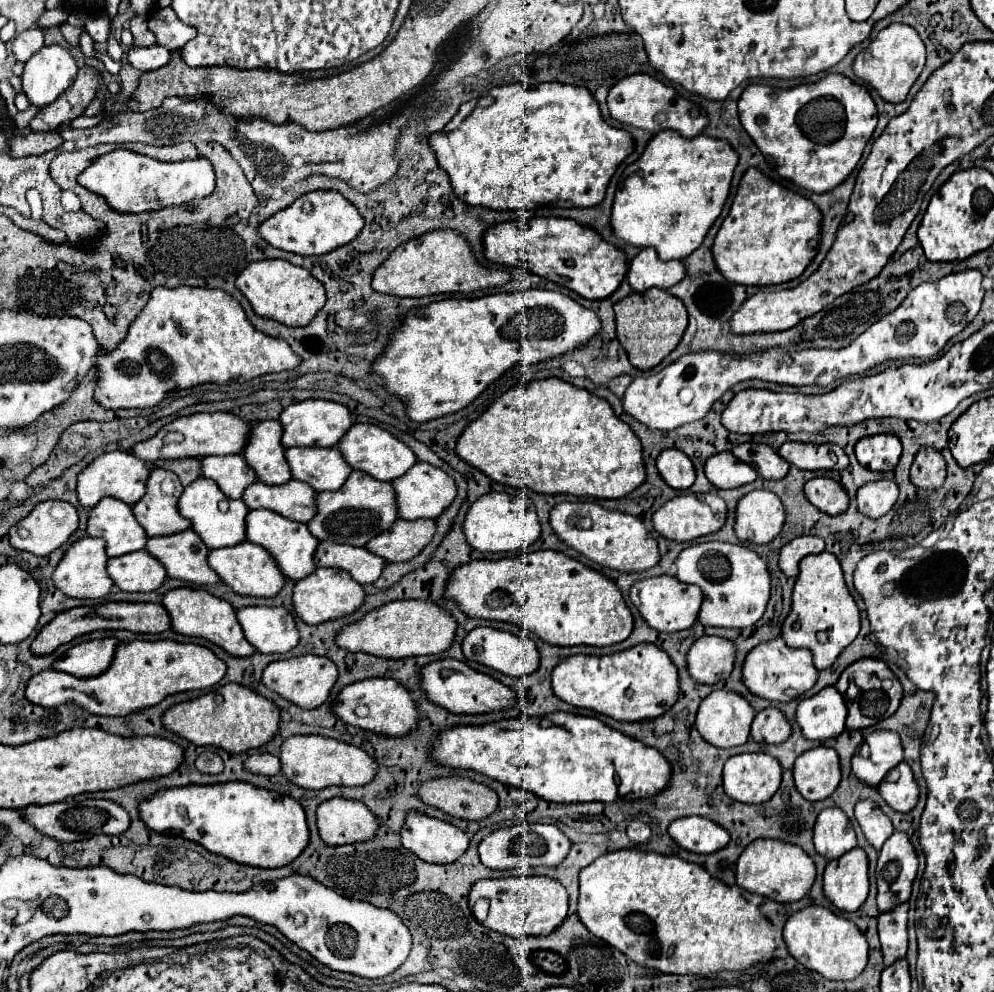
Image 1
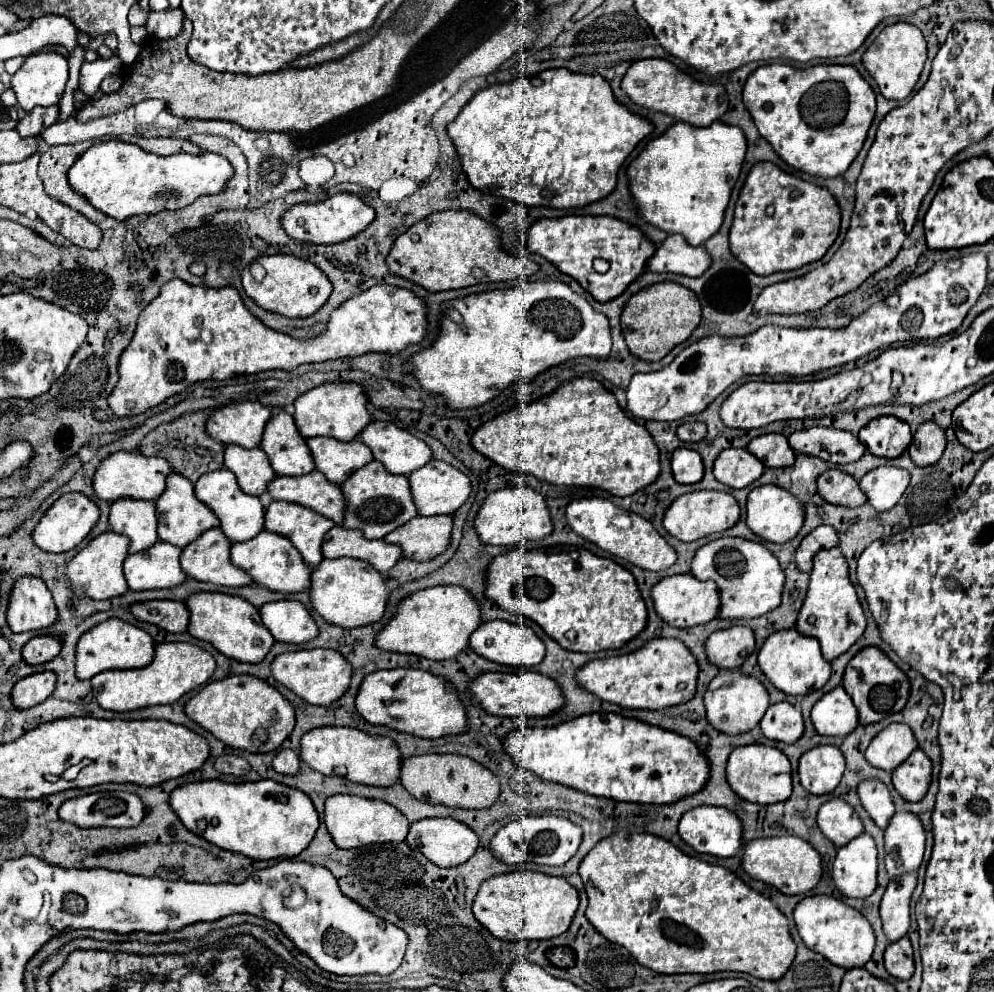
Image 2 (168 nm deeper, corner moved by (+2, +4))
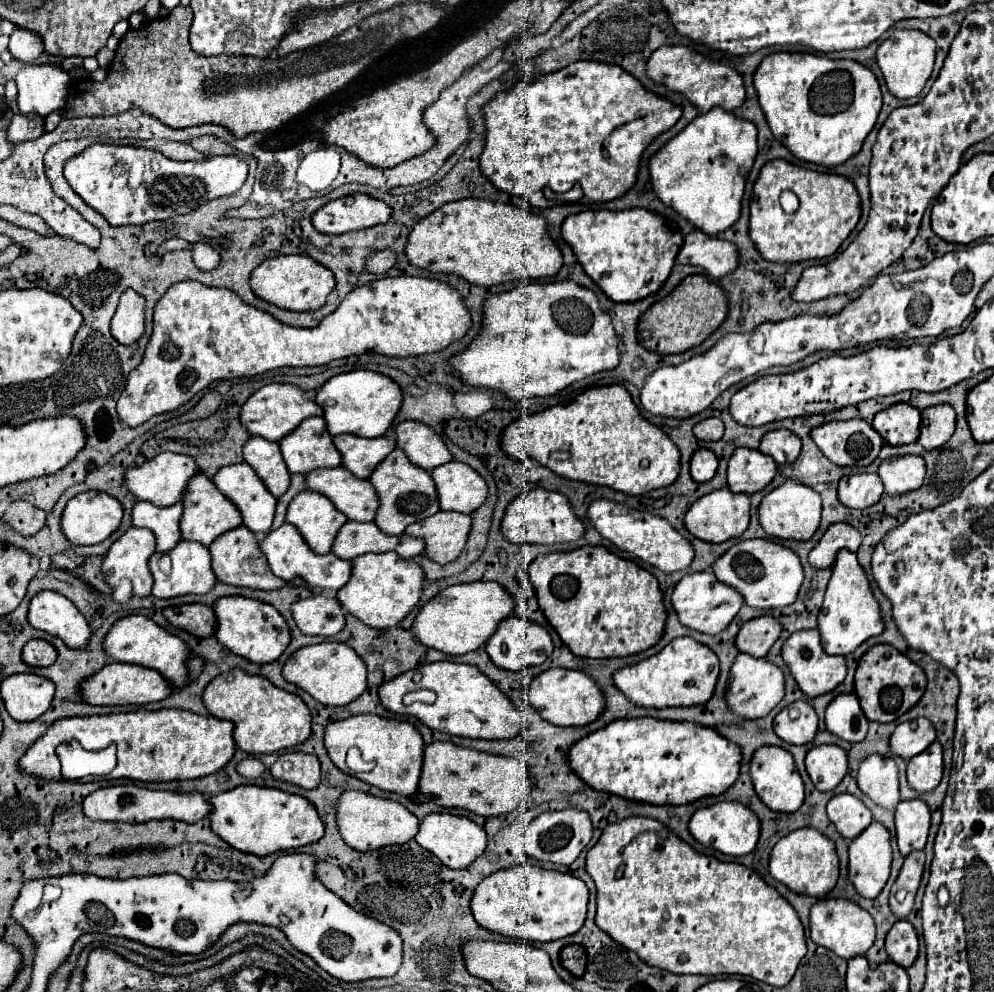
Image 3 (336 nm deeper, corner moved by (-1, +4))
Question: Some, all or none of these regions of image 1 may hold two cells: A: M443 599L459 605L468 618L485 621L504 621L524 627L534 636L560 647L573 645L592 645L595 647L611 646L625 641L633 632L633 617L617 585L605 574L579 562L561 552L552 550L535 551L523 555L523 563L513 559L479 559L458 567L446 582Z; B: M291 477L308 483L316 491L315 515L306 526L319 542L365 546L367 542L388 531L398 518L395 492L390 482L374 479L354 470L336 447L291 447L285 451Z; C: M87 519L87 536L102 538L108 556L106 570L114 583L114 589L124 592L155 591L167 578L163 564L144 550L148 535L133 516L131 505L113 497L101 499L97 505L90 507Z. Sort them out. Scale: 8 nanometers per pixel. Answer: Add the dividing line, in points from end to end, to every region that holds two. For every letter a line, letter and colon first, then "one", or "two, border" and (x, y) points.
A: one
B: two, border (354, 470), (336, 490), (325, 490), (316, 493)
C: two, border (143, 550), (135, 550), (117, 557), (111, 556), (108, 558)

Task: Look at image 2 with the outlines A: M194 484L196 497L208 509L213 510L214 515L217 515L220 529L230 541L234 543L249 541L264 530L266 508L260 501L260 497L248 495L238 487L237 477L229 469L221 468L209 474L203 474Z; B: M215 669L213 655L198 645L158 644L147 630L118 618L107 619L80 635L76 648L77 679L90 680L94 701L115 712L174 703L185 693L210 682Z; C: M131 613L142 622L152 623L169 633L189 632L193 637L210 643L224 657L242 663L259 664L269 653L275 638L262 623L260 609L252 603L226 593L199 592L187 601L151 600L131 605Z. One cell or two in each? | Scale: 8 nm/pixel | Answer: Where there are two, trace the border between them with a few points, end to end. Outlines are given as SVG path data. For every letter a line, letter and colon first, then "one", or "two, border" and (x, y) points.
A: one
B: two, border (157, 643), (152, 661), (145, 666), (108, 669), (97, 672), (90, 680)
C: two, border (183, 602), (189, 611), (188, 630)

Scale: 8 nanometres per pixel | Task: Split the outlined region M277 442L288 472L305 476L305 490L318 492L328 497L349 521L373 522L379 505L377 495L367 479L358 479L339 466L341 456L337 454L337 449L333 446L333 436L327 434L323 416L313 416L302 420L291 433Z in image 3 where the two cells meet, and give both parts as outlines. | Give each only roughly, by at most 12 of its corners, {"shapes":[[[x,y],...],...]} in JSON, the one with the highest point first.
{"shapes":[[[323,416],[277,442],[290,474],[336,468]],[[340,466],[309,471],[305,490],[349,521],[373,522],[371,483]]]}

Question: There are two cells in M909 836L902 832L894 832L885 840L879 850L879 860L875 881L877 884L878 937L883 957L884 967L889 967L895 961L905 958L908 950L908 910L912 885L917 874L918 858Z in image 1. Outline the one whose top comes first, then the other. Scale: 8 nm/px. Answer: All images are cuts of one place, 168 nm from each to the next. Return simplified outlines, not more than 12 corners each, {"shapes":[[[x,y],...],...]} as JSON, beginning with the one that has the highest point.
{"shapes":[[[894,832],[879,850],[879,912],[909,902],[918,858]],[[908,902],[880,912],[884,967],[908,950]]]}

